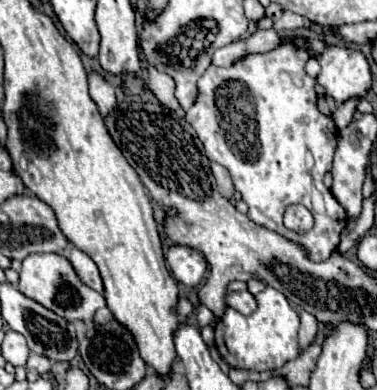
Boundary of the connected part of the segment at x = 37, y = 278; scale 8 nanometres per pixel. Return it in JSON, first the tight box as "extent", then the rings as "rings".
{"extent":[18,254,106,322],"rings":[[[30,254],[30,256],[26,256],[22,260],[18,290],[24,296],[50,308],[52,312],[58,312],[58,316],[62,316],[70,322],[90,320],[98,308],[106,306],[104,296],[94,292],[92,288],[86,288],[82,284],[82,280],[78,280],[72,264],[58,254]]]}

